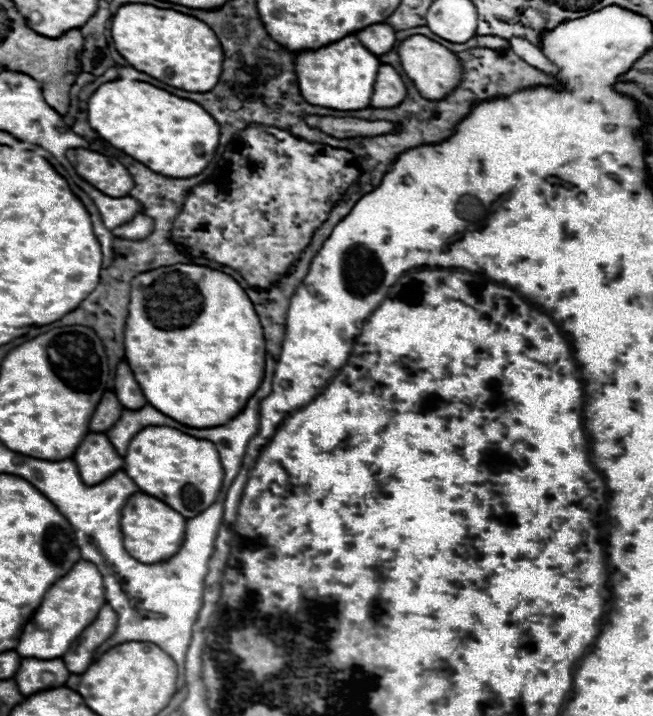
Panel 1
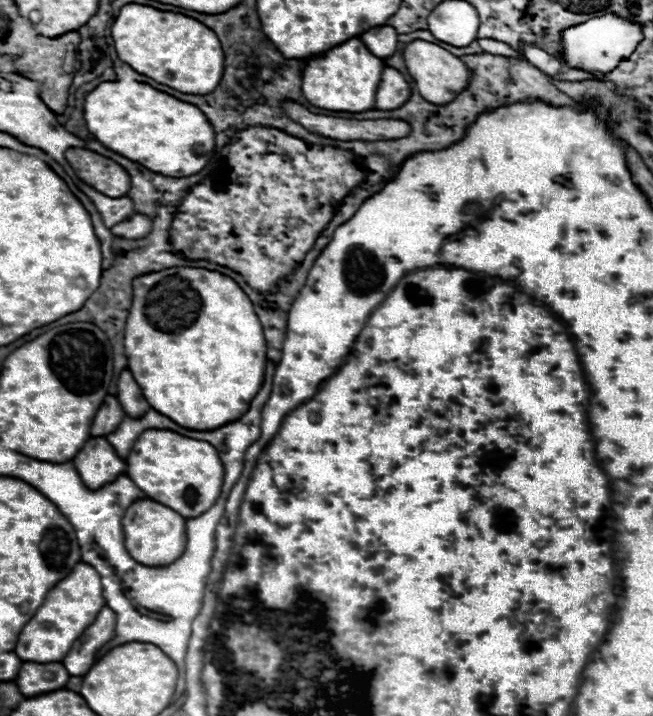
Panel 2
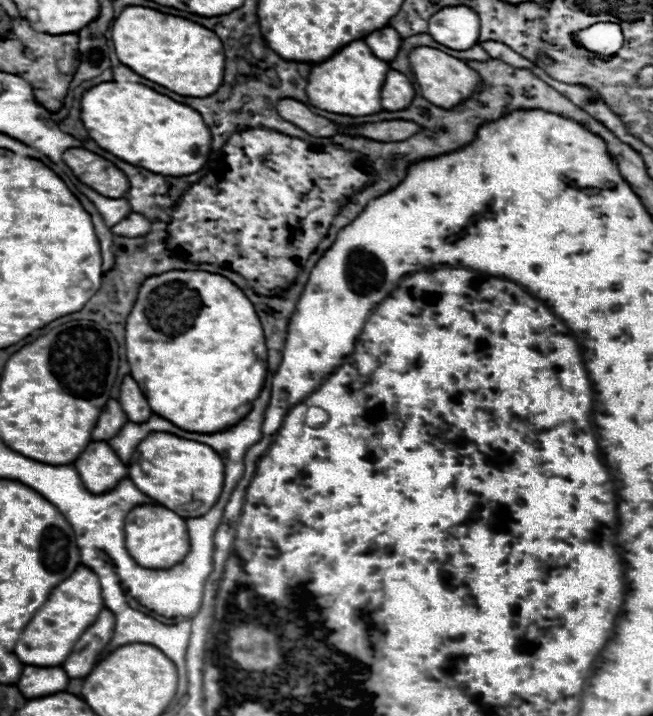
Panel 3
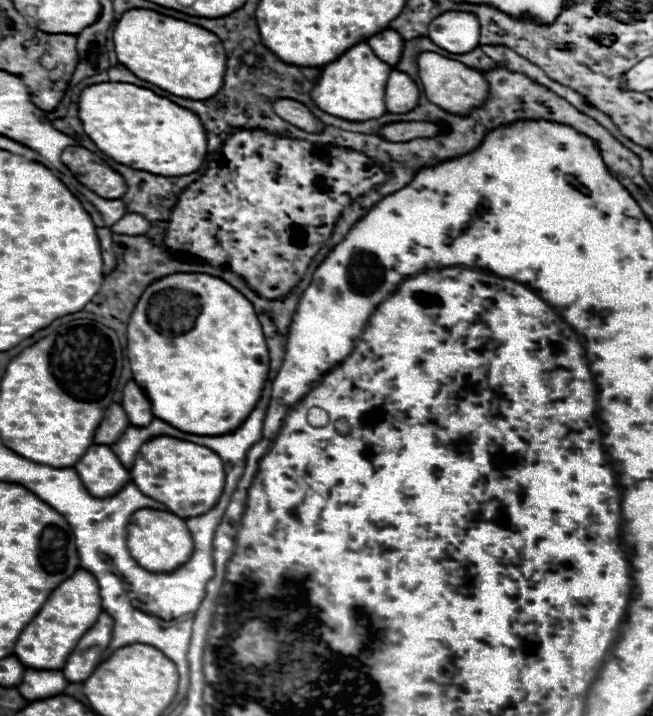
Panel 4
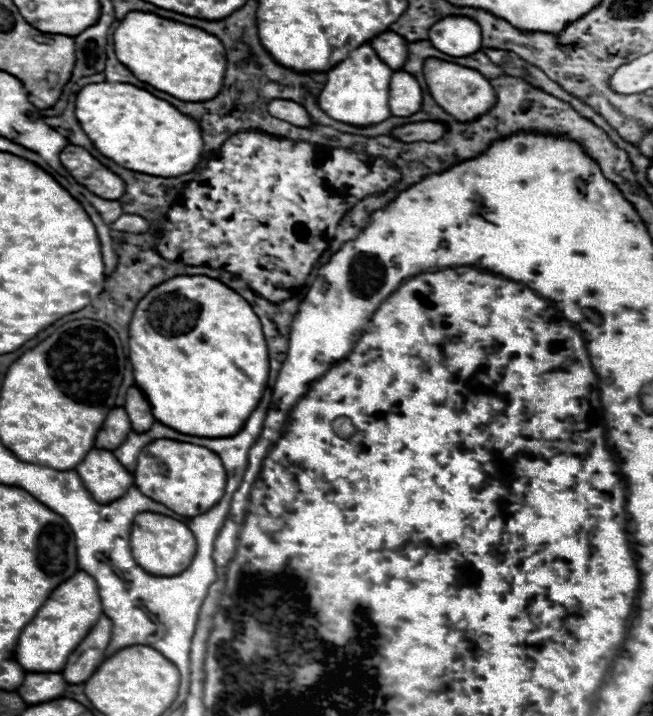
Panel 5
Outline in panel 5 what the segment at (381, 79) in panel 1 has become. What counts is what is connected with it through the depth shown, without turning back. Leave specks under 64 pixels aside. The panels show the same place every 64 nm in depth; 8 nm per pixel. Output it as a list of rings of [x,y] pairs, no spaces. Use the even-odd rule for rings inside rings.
[[[396,70],[390,78],[390,96],[388,96],[388,106],[392,116],[408,116],[420,110],[422,106],[422,88],[418,80],[404,72]]]

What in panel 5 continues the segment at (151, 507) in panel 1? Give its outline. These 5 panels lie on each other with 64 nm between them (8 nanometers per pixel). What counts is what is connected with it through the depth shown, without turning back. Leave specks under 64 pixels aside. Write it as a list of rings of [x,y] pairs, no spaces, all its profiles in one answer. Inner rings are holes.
[[[144,512],[144,514],[136,514],[134,518],[132,534],[130,534],[130,550],[132,550],[134,560],[150,574],[172,576],[190,566],[196,554],[196,540],[184,522],[164,516],[164,514]]]

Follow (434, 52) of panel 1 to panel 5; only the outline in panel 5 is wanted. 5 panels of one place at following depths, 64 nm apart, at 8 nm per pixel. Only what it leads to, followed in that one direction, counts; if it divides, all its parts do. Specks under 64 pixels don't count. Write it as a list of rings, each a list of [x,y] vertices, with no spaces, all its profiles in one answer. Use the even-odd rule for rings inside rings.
[[[426,58],[422,70],[424,70],[424,80],[426,80],[430,96],[436,100],[436,104],[442,110],[452,114],[456,120],[468,122],[476,118],[476,114],[484,114],[484,110],[492,108],[494,90],[488,78],[484,78],[478,70],[472,70],[472,68],[454,64],[454,62],[446,62],[440,58]]]

